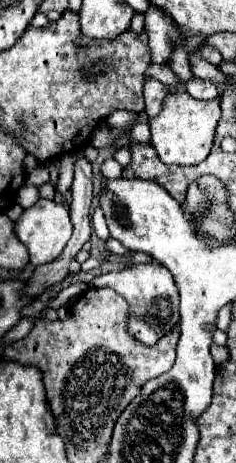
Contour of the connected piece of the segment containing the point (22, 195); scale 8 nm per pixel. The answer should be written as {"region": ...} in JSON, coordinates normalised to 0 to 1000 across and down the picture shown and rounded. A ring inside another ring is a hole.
{"region":[[[106,395],[106,400],[72,413],[72,438],[81,438],[97,451],[131,447],[157,430],[165,430],[165,413],[157,413],[157,404],[131,400],[131,395]]]}

